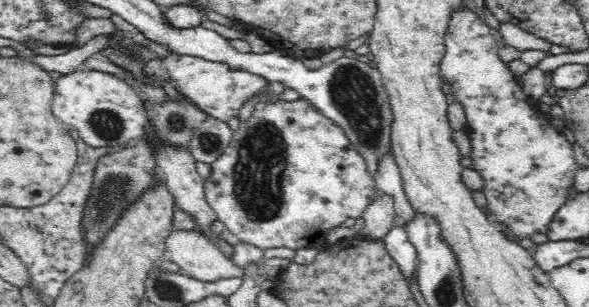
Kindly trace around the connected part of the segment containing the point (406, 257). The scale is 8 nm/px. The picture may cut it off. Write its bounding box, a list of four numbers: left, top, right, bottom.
[383,221,417,281]

